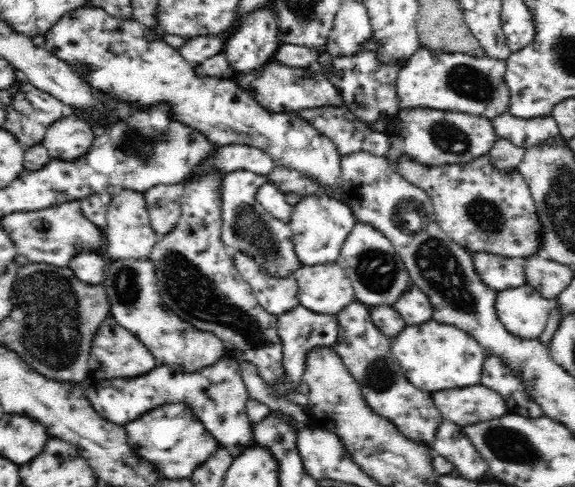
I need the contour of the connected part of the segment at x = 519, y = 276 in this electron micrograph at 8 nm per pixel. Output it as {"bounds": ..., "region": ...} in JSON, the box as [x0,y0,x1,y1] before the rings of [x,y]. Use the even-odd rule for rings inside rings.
{"bounds":[473,251,527,291],"region":[[[486,251],[473,254],[474,268],[482,282],[498,291],[527,284],[525,264],[515,258],[499,257]]]}

